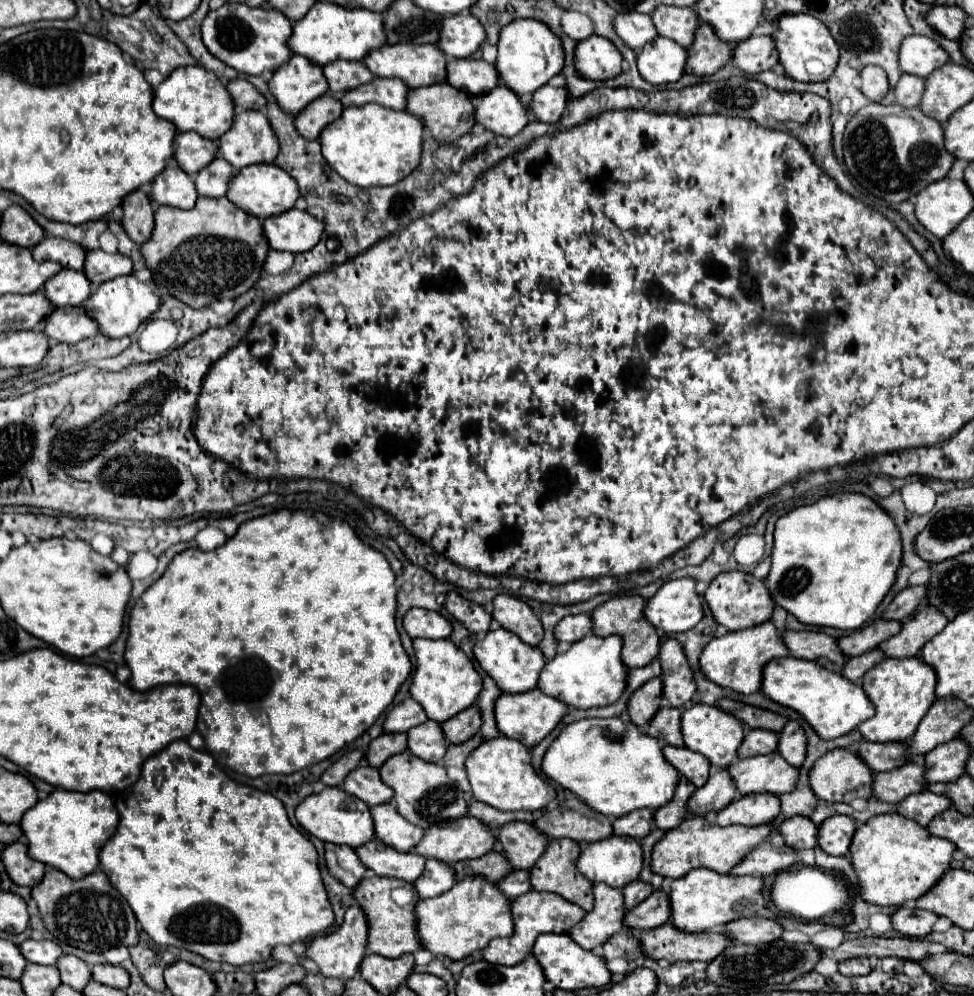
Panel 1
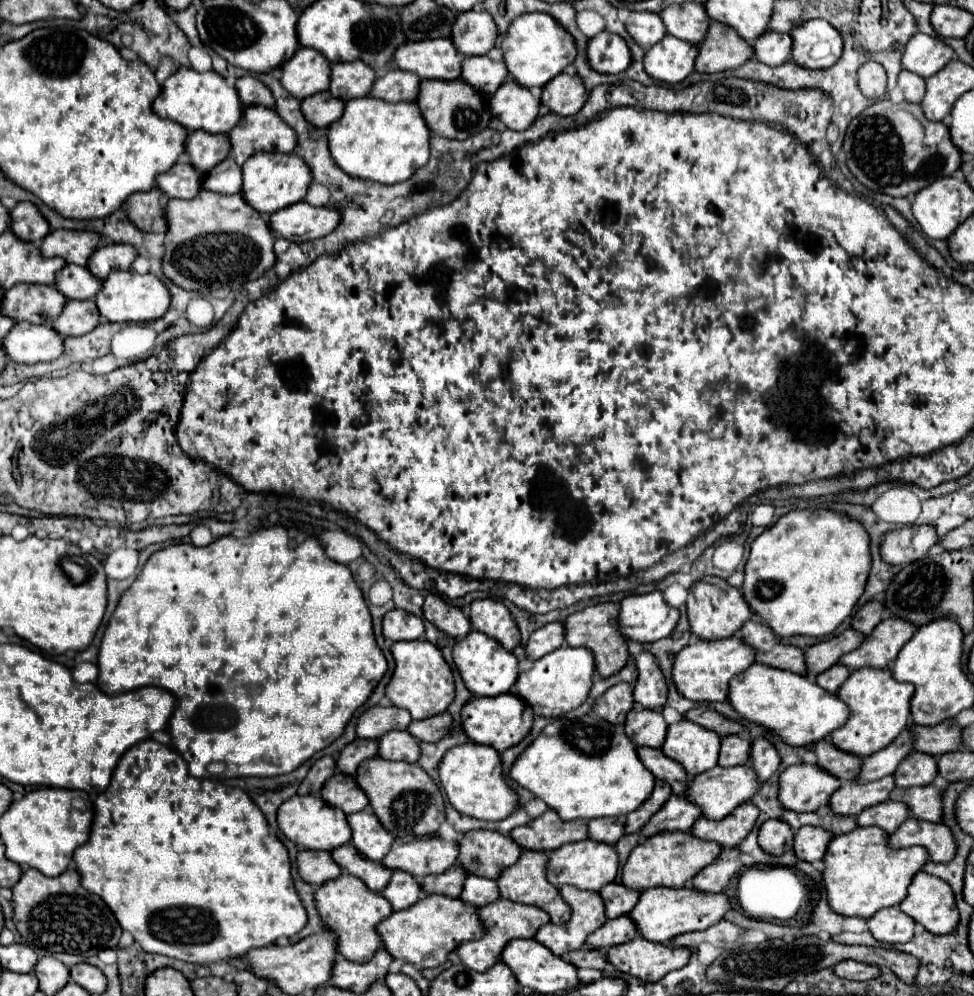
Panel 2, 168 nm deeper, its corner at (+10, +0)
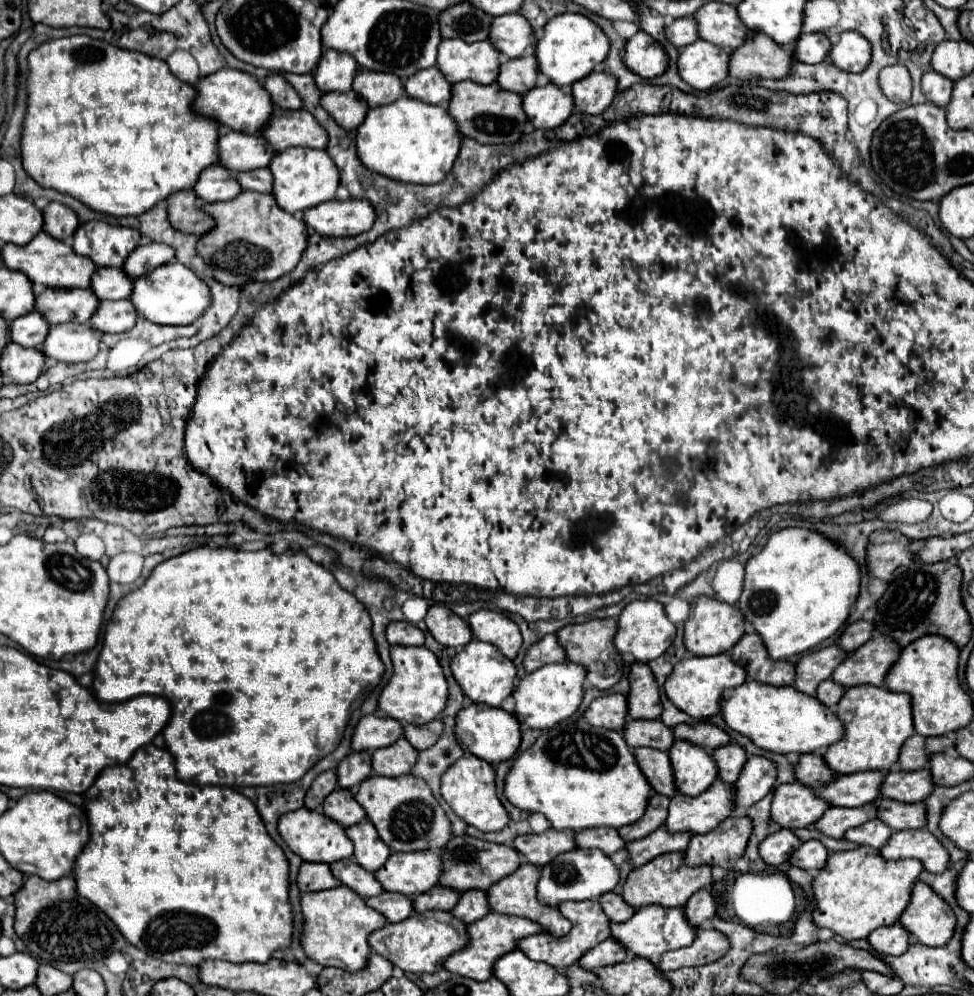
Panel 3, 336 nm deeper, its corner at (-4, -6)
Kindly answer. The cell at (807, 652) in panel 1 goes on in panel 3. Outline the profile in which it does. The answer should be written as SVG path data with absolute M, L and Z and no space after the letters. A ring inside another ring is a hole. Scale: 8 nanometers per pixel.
M746 634L730 650L730 658L744 666L750 680L770 686L790 686L794 682L794 666L786 660L770 660L758 634Z

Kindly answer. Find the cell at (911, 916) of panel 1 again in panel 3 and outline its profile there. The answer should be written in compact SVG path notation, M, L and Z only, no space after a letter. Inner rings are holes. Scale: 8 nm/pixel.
M896 922L892 926L882 926L882 928L874 930L866 940L876 954L898 956L898 954L906 952L908 942L910 942L910 934L906 934L906 930Z

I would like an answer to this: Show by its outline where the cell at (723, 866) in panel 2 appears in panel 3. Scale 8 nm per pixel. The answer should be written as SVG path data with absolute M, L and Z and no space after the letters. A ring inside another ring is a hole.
M700 890L698 894L694 894L686 904L684 904L684 916L686 922L690 922L690 926L698 928L704 920L716 916L718 910L718 902L712 898L710 890Z

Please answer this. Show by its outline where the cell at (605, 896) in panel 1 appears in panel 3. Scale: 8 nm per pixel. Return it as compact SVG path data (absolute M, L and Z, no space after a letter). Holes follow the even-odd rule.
M590 900L590 902L562 902L558 908L560 908L562 916L572 922L570 934L566 934L562 938L554 938L554 936L544 934L544 932L534 934L534 936L526 936L526 938L522 938L522 942L518 942L516 948L522 950L526 956L530 956L530 960L534 960L534 962L546 962L546 964L554 966L556 970L562 970L562 968L568 968L574 962L578 962L578 958L586 950L590 950L592 946L610 938L610 922L606 920L606 914L602 912L602 908L596 900Z

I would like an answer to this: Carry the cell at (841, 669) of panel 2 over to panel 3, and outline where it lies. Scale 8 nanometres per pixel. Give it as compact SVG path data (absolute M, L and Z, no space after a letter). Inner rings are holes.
M824 680L824 682L820 682L820 686L818 686L818 690L816 690L816 698L818 698L824 706L828 706L830 710L834 710L834 706L836 706L838 700L842 698L844 690L846 690L844 686L840 686L840 684L832 682L832 680Z

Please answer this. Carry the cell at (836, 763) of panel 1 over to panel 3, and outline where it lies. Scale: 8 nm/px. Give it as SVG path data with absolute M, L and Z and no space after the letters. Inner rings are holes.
M800 782L782 784L774 788L774 798L770 806L770 822L772 824L776 822L780 828L790 828L790 830L808 828L828 808L830 806L824 800L816 798L812 788Z

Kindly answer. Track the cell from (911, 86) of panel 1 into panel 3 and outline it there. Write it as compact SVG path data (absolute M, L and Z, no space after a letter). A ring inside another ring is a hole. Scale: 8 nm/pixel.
M928 70L924 76L922 76L922 92L926 96L928 102L940 106L940 108L946 108L948 102L950 102L950 94L952 94L952 86L954 82L948 80L946 76L934 72L934 70Z

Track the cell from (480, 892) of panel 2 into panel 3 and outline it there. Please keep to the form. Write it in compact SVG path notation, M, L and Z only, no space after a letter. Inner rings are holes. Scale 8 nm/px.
M482 890L462 892L460 894L460 900L452 908L454 918L462 920L464 924L476 922L478 918L486 916L488 912L490 912L490 908L488 908L488 900L486 900L486 892L482 892Z

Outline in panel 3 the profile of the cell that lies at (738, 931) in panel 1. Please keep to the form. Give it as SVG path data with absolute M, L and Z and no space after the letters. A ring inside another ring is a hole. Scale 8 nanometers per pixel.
M698 928L696 938L690 946L662 954L660 960L656 962L656 968L660 968L660 972L668 972L684 966L710 964L720 956L724 956L728 948L730 948L730 942L726 940L724 934L720 934L718 930Z

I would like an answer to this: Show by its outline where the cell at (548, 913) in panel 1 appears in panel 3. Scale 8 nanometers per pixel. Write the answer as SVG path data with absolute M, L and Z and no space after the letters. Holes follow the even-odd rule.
M490 912L484 918L480 918L478 922L472 922L466 926L468 932L468 944L454 952L452 956L448 956L442 964L444 970L464 976L464 978L472 978L472 980L488 980L492 976L492 966L494 962L512 952L516 948L516 940L526 938L530 934L538 934L542 932L542 928L536 922L530 922L528 918L520 918L520 916L506 916L506 914L498 914L498 912Z

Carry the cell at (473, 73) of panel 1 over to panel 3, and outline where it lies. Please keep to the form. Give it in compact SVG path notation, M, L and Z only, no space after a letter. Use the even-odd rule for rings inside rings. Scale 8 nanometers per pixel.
M534 56L514 58L514 60L506 60L500 66L498 84L506 90L526 94L526 90L532 90L536 86L538 74L540 74L540 70L538 70Z

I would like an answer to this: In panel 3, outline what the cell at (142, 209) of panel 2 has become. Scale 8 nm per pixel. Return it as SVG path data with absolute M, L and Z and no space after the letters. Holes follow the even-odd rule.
M192 190L176 192L168 198L168 216L174 228L186 234L204 236L214 228L214 218L206 216L196 202L198 202L196 192Z

